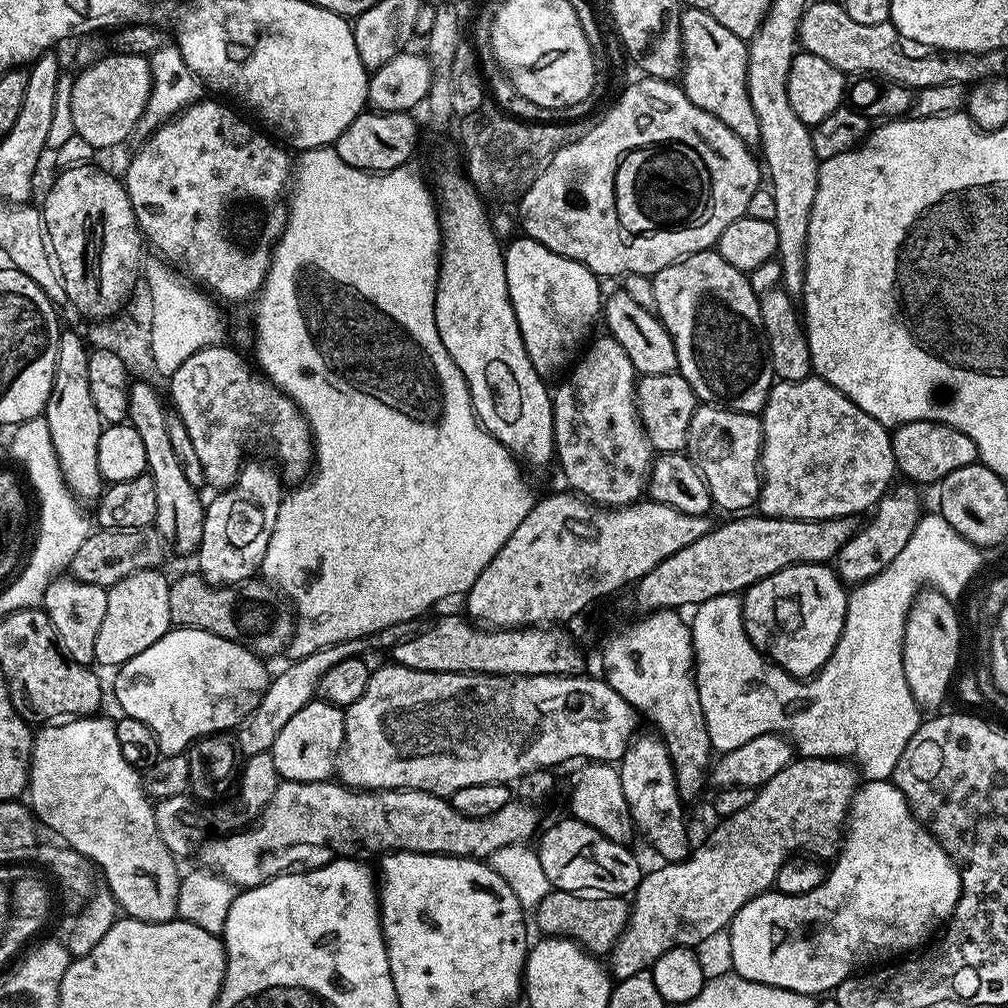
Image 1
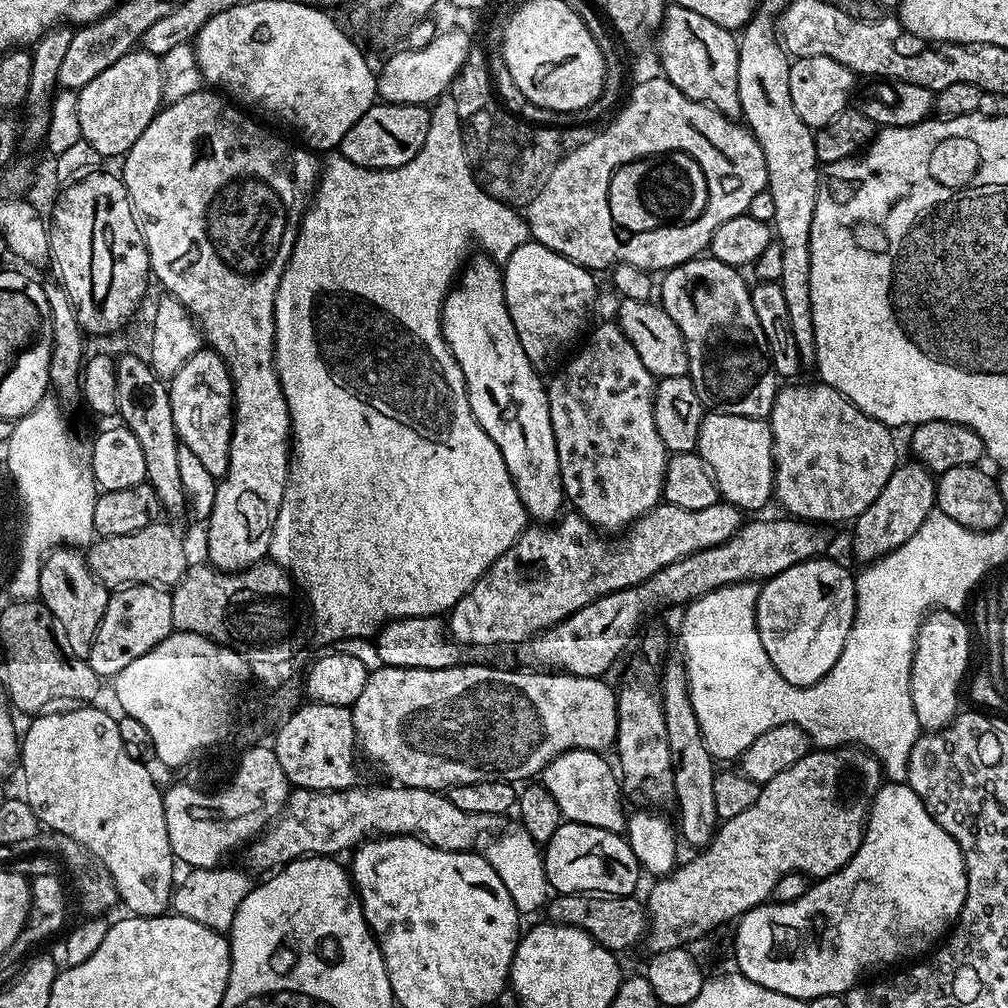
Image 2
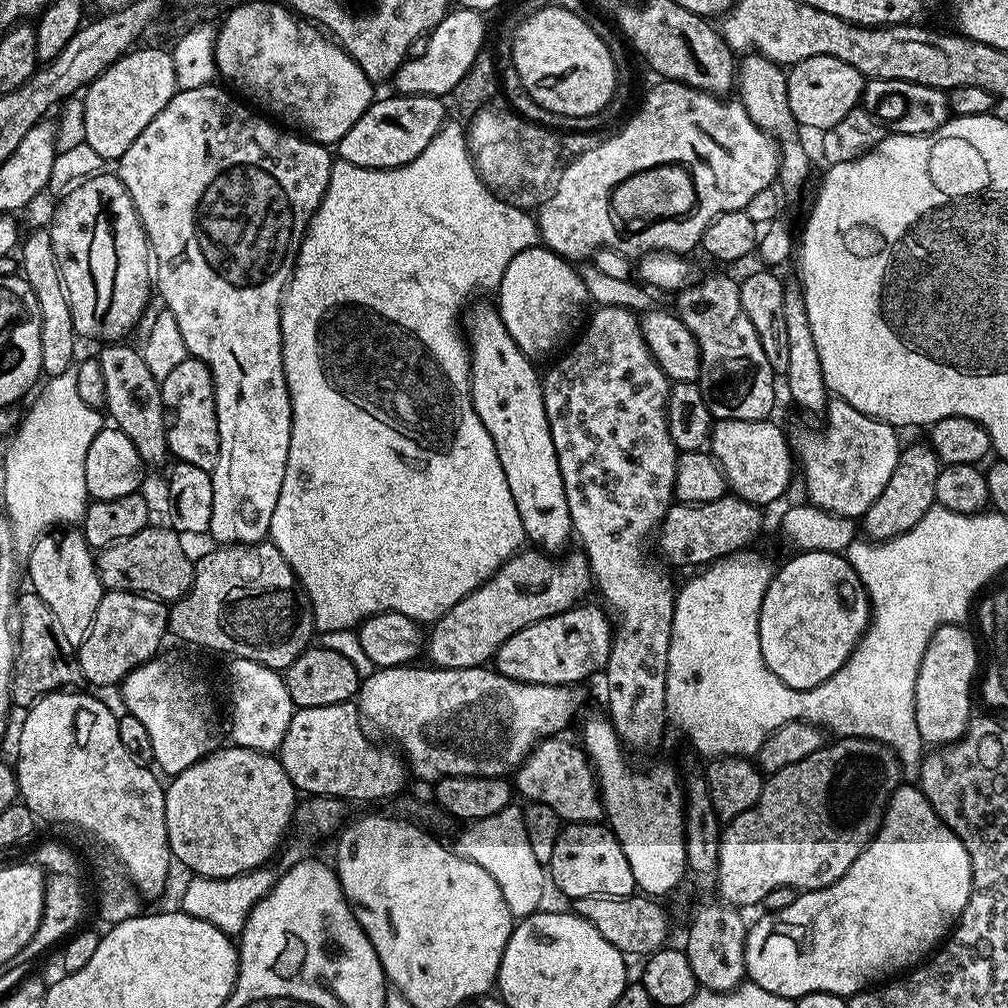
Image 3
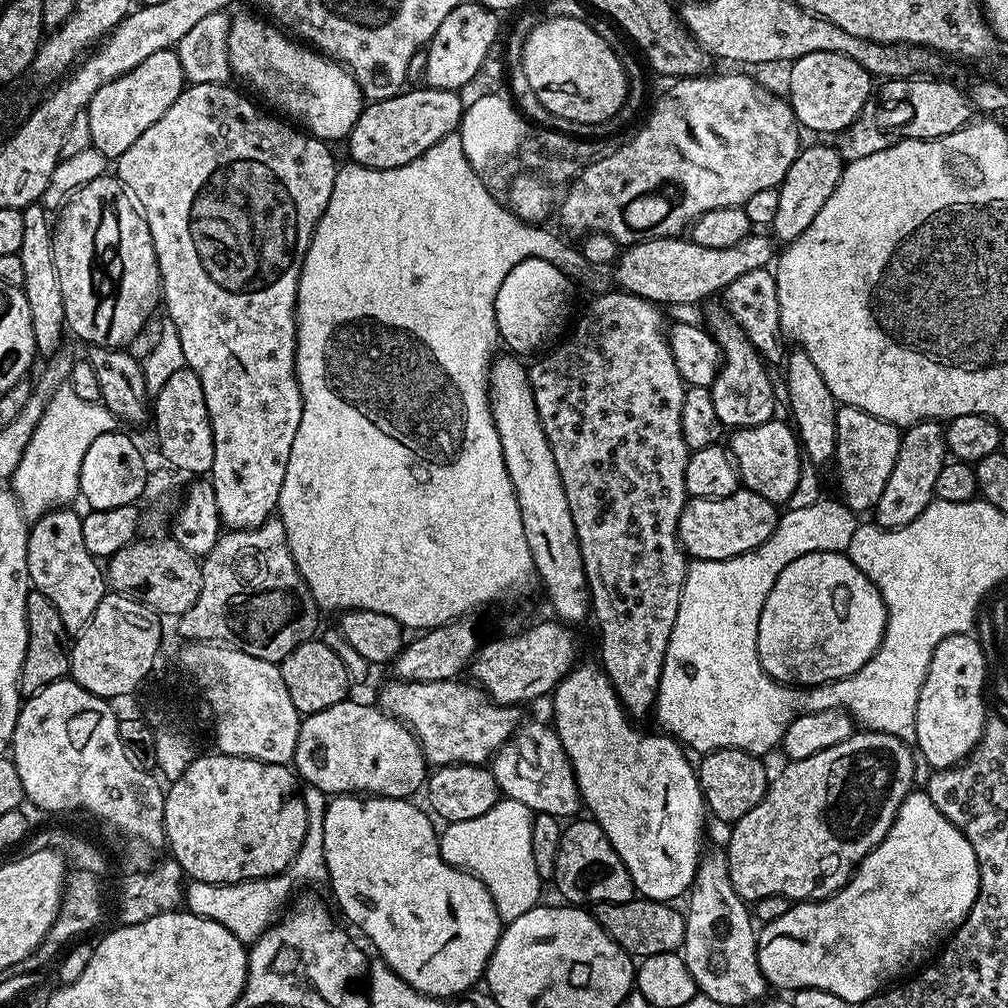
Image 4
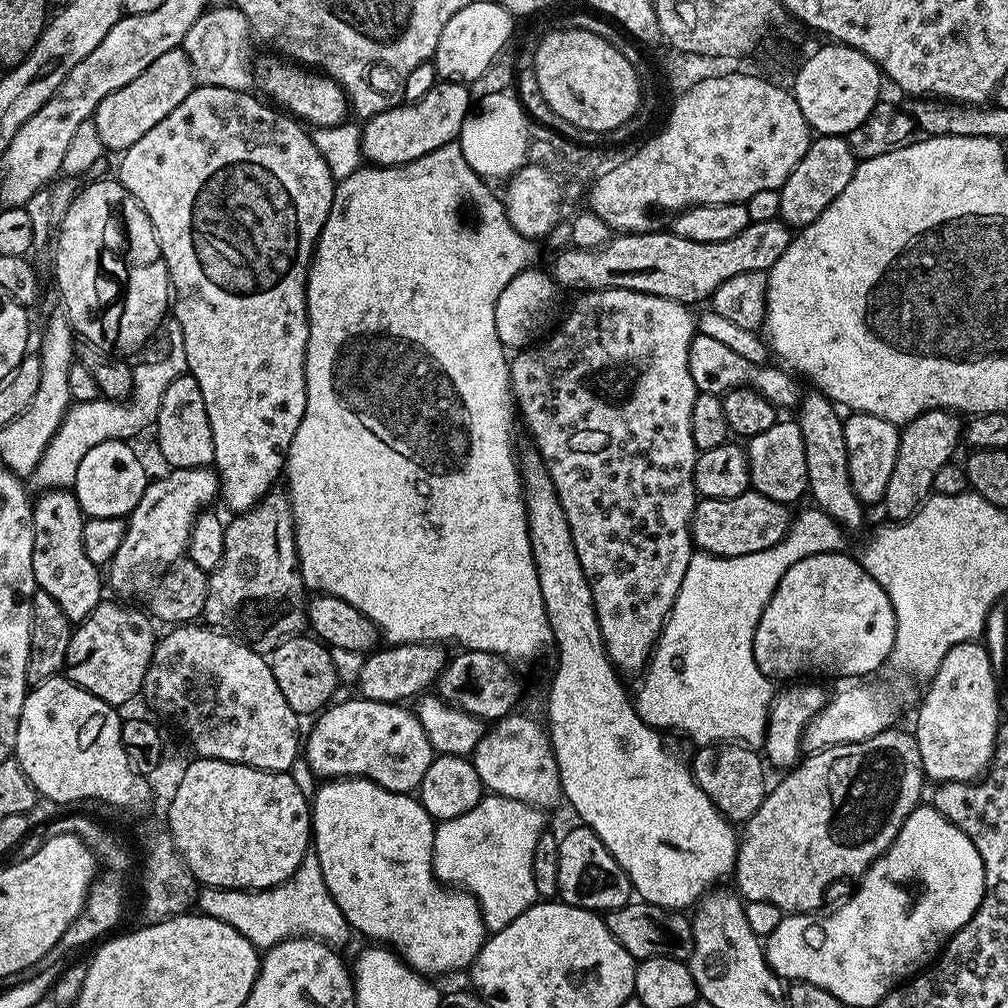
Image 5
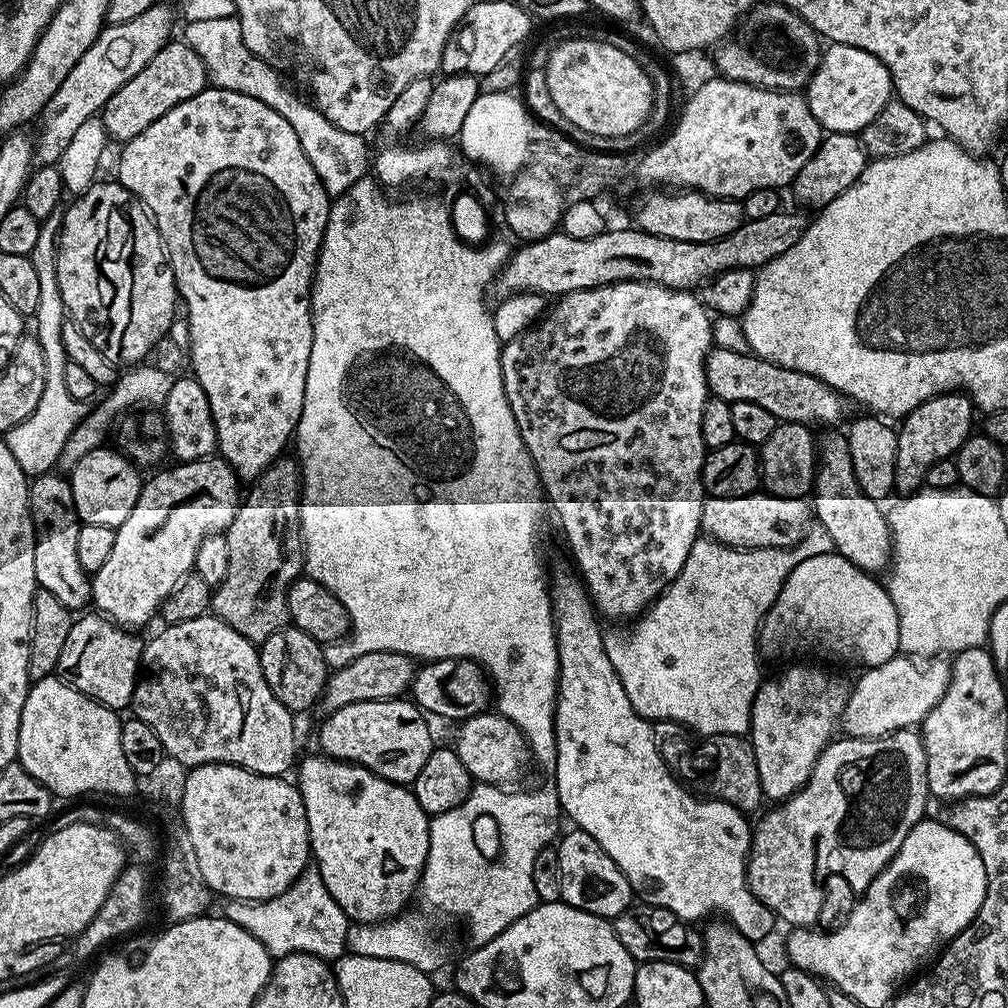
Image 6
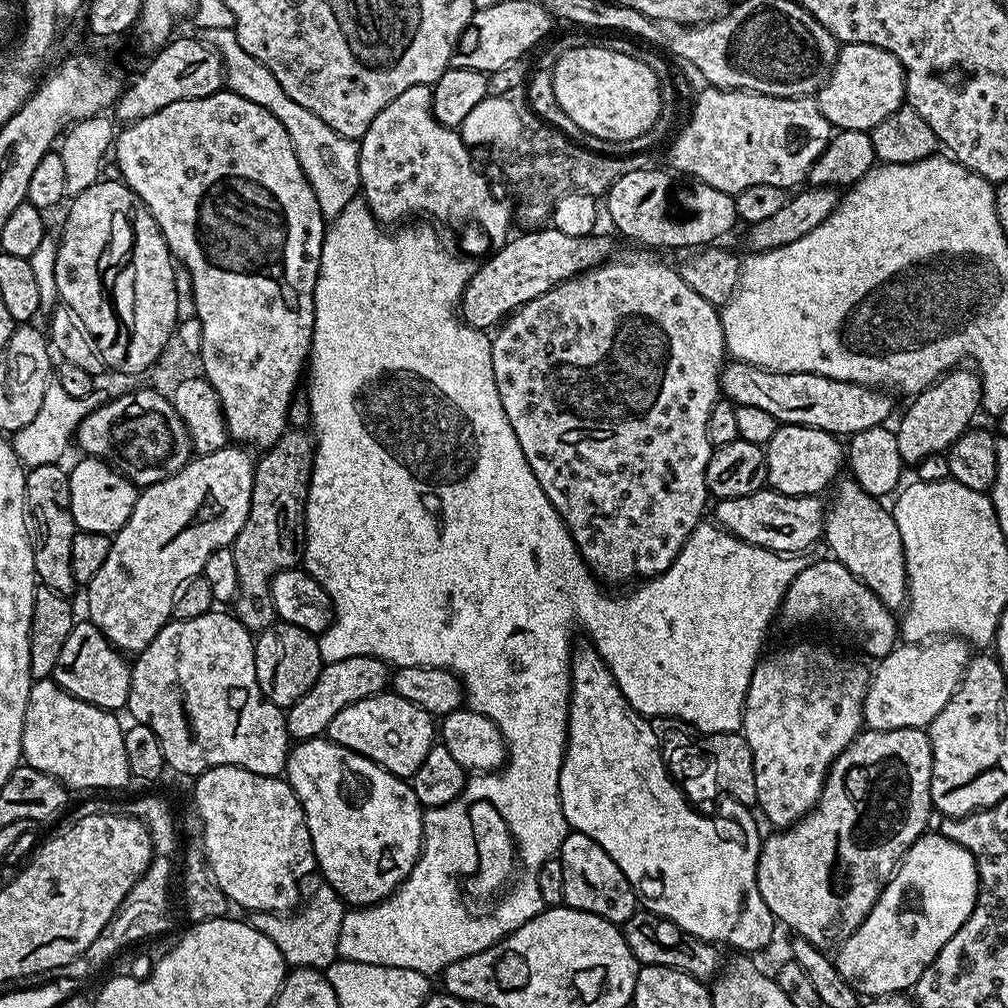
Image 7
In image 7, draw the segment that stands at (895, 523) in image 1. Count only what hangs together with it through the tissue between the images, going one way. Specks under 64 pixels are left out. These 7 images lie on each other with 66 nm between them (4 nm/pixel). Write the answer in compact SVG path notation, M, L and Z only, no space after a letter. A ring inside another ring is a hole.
M957 366L951 372L946 372L938 377L926 390L915 393L911 397L912 405L904 412L900 425L895 425L896 441L898 442L898 454L903 458L905 465L915 466L922 462L930 454L939 452L947 453L948 448L963 432L973 427L976 411L980 408L982 393L980 390L980 378L975 371L967 372L967 367Z

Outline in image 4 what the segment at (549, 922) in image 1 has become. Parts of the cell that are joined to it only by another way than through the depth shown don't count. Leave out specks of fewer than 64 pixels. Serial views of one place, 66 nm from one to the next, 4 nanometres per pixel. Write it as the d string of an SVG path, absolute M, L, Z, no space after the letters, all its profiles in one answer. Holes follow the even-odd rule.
M633 898L617 904L606 902L595 905L594 915L602 930L633 958L680 952L684 947L684 912L663 900Z

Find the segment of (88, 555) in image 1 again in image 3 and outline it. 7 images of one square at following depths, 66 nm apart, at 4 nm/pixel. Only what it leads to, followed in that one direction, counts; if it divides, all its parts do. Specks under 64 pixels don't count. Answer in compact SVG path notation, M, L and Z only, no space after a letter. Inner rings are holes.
M168 526L143 528L138 530L138 534L130 534L130 538L122 538L111 544L109 548L99 549L98 555L95 557L96 573L109 592L137 592L140 596L152 596L161 602L181 600L192 585L194 560L193 557L188 557L188 552L180 540L183 540L181 533Z

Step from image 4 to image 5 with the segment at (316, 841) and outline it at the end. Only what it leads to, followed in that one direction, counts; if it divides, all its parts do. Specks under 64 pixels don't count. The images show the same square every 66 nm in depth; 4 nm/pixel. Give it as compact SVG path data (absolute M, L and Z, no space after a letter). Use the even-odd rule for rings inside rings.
M312 850L305 854L298 870L294 870L286 882L273 888L201 887L198 908L203 915L218 918L218 922L226 922L226 926L234 926L234 930L238 930L238 934L242 934L242 938L249 940L257 950L267 950L283 940L297 938L320 940L340 950L350 937L346 918L342 910L338 910L338 902L330 898L330 890L326 890L322 866Z

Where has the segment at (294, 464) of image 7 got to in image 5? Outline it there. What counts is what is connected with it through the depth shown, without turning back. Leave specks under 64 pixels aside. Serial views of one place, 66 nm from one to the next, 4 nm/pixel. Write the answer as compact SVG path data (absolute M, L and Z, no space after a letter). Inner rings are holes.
M273 490L249 512L231 519L224 529L222 560L208 578L202 620L207 627L241 640L247 648L268 654L281 640L306 628L306 589L296 558L292 507L283 491Z

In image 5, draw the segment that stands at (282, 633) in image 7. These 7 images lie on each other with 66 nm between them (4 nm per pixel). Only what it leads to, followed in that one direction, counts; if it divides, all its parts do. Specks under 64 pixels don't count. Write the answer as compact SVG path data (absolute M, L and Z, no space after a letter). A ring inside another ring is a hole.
M293 634L281 640L280 645L272 649L270 663L274 682L278 682L282 698L290 702L290 710L294 710L297 717L311 717L329 707L333 699L331 696L336 692L336 664L331 655L333 656L333 653L328 645L311 634Z

